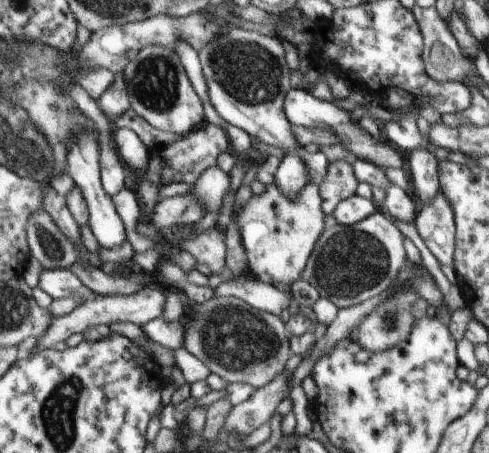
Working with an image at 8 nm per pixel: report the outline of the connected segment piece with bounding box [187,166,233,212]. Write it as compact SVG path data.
M217 166L204 170L193 183L192 190L187 194L198 198L198 202L202 202L208 212L218 212L224 204L224 198L233 192L229 174Z

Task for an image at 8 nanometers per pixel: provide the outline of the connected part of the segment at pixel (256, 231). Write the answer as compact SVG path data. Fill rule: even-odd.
M271 184L267 185L266 192L253 196L245 205L235 205L235 209L240 209L238 232L248 256L246 268L251 276L271 285L292 284L301 278L324 230L318 187L318 184L308 184L298 198L288 198L278 190L278 186Z

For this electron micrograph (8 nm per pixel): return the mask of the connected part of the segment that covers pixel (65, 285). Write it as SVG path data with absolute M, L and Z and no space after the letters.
M66 268L43 269L39 287L53 299L80 298L80 300L88 300L95 295L70 269Z

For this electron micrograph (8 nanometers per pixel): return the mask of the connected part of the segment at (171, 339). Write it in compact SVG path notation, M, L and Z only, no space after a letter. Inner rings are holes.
M158 317L140 327L142 332L156 344L172 350L185 346L185 327L180 320L168 322L166 319Z

